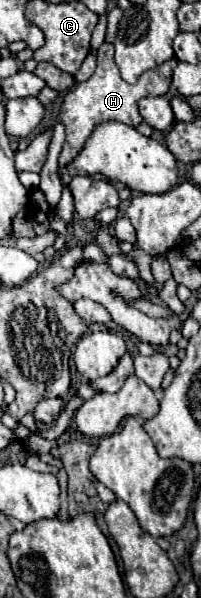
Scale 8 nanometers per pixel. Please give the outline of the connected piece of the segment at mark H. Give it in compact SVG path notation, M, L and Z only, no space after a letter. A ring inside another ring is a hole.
M103 42L101 48L97 50L95 74L89 80L85 80L81 84L75 84L75 90L71 88L65 94L59 118L67 126L67 138L65 138L65 144L63 144L63 152L59 156L59 166L61 168L67 166L75 158L75 154L79 154L79 150L85 146L85 142L93 134L93 130L97 126L105 124L105 122L123 122L127 126L137 128L143 122L143 118L139 114L139 108L137 108L137 102L145 96L163 96L163 94L167 94L169 86L171 86L171 74L173 74L173 68L177 66L177 62L179 62L177 58L171 58L171 60L163 62L161 66L143 72L139 76L137 84L127 84L119 76L119 68L113 60L113 44Z

